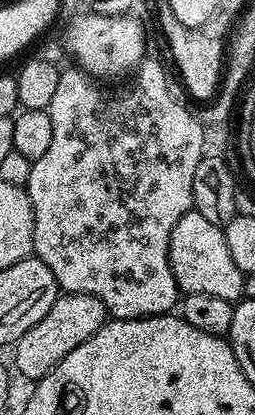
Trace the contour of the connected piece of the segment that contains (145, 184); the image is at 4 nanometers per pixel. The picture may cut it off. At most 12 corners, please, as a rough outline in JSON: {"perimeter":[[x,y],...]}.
{"perimeter":[[143,60],[62,69],[25,191],[62,293],[180,298],[207,130]]}

